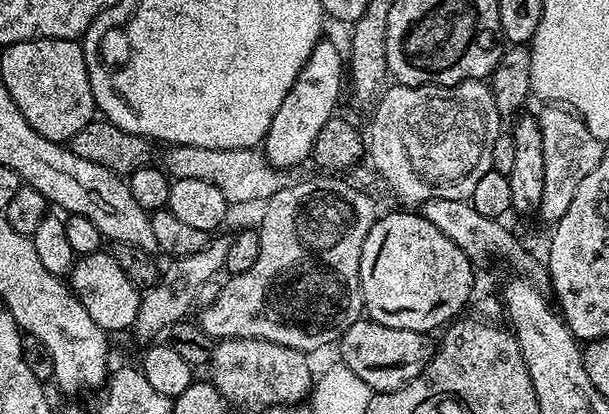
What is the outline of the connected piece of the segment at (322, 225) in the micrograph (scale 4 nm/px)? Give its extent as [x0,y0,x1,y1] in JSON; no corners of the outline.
[198,175,378,354]

